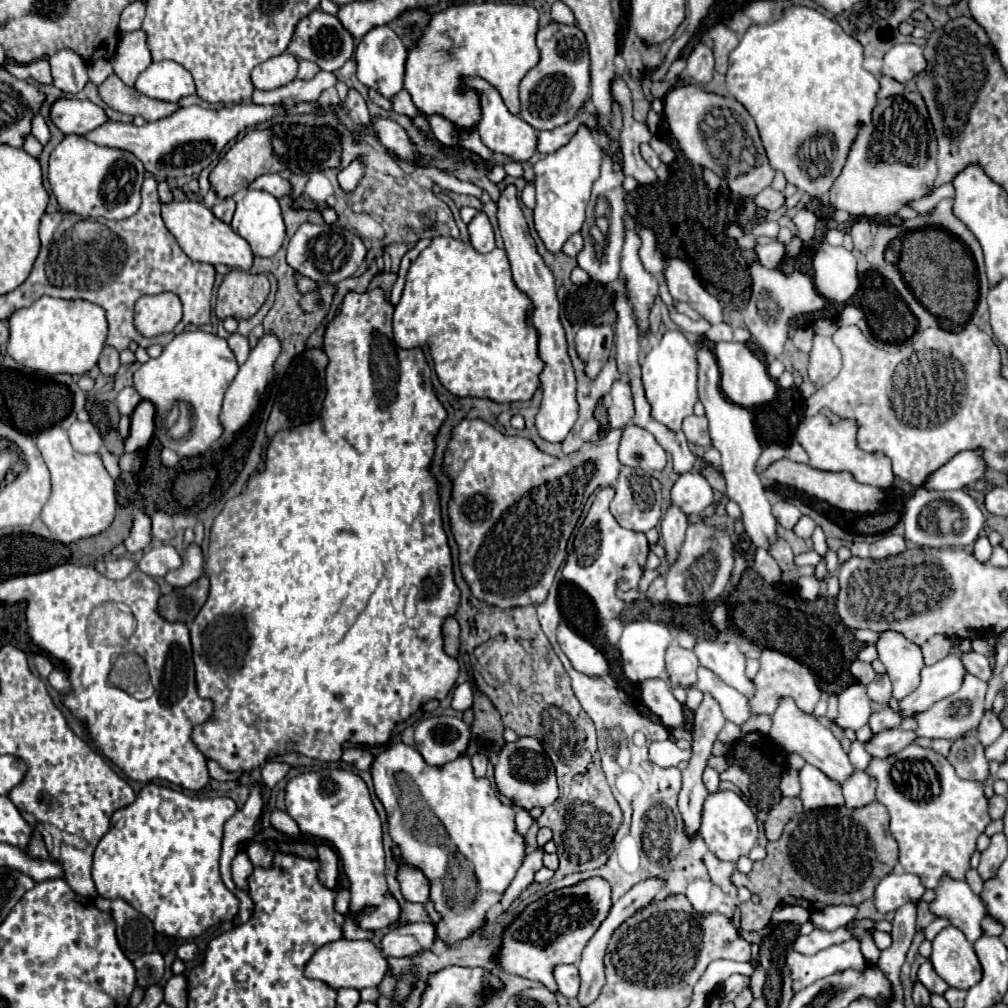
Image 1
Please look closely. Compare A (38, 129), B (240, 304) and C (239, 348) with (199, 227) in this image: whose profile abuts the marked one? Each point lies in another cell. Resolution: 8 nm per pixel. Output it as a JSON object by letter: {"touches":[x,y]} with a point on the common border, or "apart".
{"A":"apart","B":{"touches":[242,269]},"C":"apart"}

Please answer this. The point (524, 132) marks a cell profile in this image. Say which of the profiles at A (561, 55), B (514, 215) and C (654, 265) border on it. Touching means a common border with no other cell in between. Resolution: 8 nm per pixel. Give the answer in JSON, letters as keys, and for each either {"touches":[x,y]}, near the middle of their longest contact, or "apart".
{"A":{"touches":[527,122]},"B":"apart","C":"apart"}

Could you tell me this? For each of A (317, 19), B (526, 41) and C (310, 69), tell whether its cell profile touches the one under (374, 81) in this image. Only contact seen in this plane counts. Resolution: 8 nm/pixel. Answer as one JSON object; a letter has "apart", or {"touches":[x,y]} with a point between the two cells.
{"A":{"touches":[354,48]},"B":{"touches":[405,65]},"C":"apart"}

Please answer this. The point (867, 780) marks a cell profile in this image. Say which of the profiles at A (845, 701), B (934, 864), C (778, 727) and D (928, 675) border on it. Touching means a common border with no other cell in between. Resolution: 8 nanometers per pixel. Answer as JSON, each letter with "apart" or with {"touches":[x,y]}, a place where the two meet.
{"A":"apart","B":{"touches":[876,782]},"C":{"touches":[847,777]},"D":"apart"}

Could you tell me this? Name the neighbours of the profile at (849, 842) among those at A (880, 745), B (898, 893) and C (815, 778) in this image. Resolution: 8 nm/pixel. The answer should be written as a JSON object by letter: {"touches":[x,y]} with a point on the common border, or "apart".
{"A":"apart","B":{"touches":[879,881]},"C":{"touches":[823,806]}}

